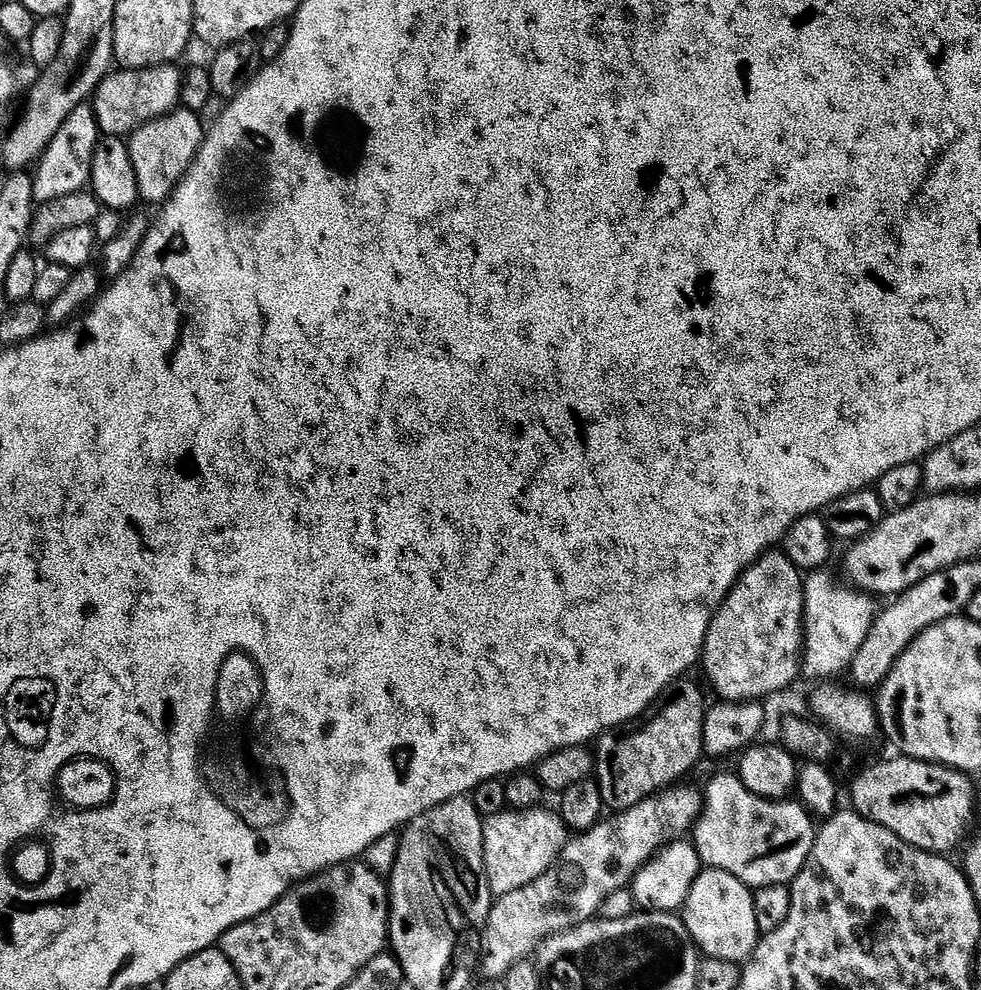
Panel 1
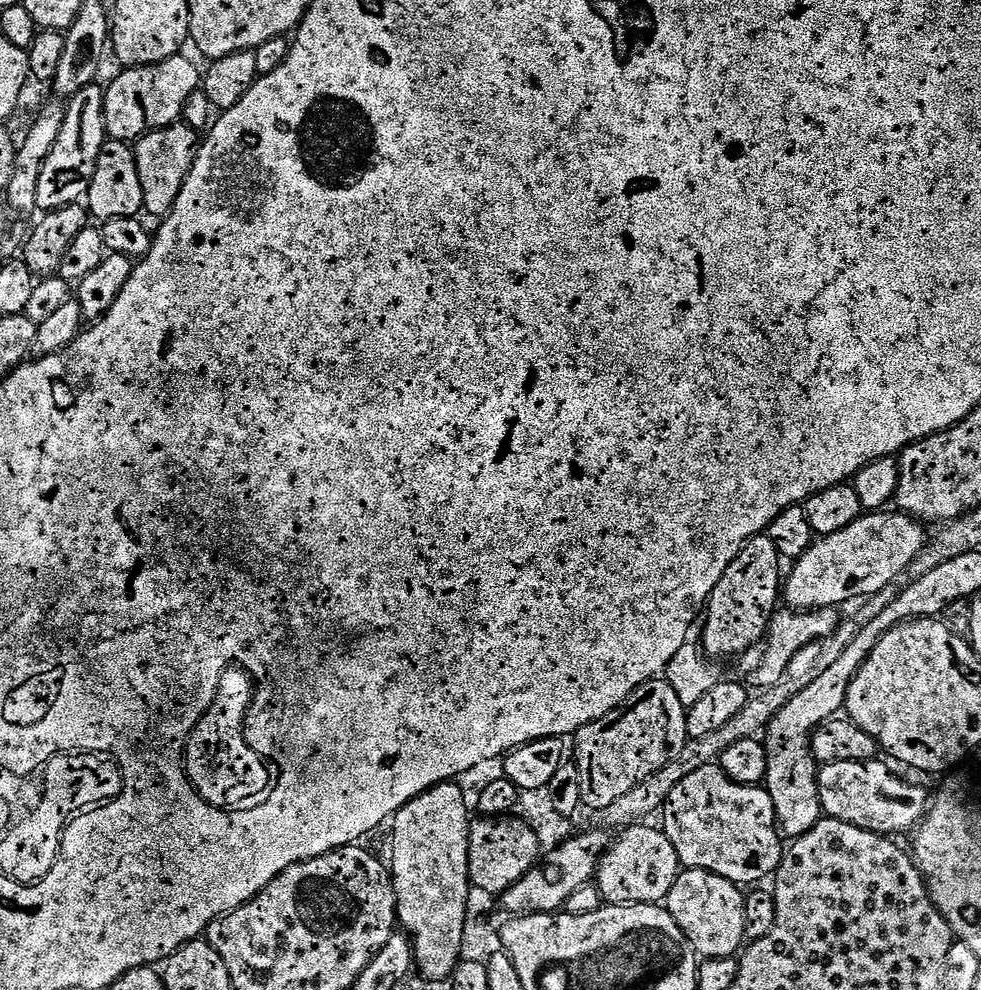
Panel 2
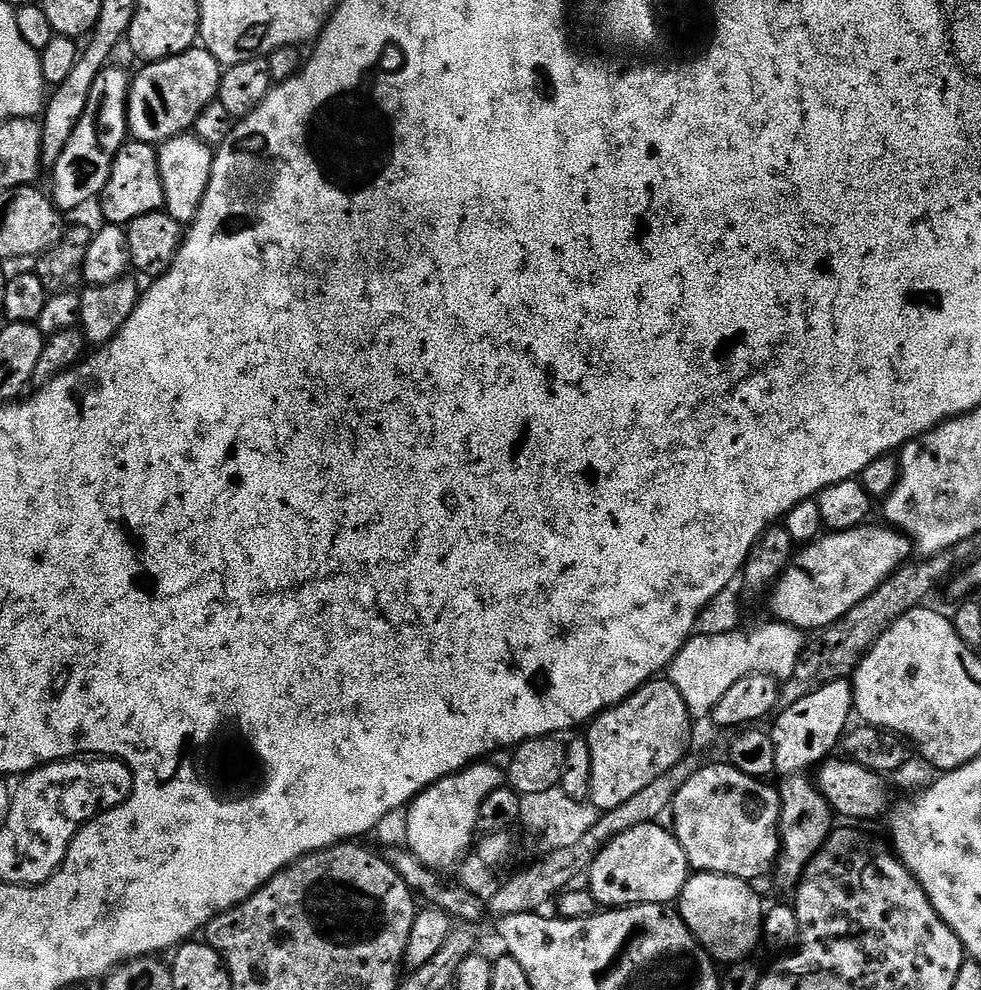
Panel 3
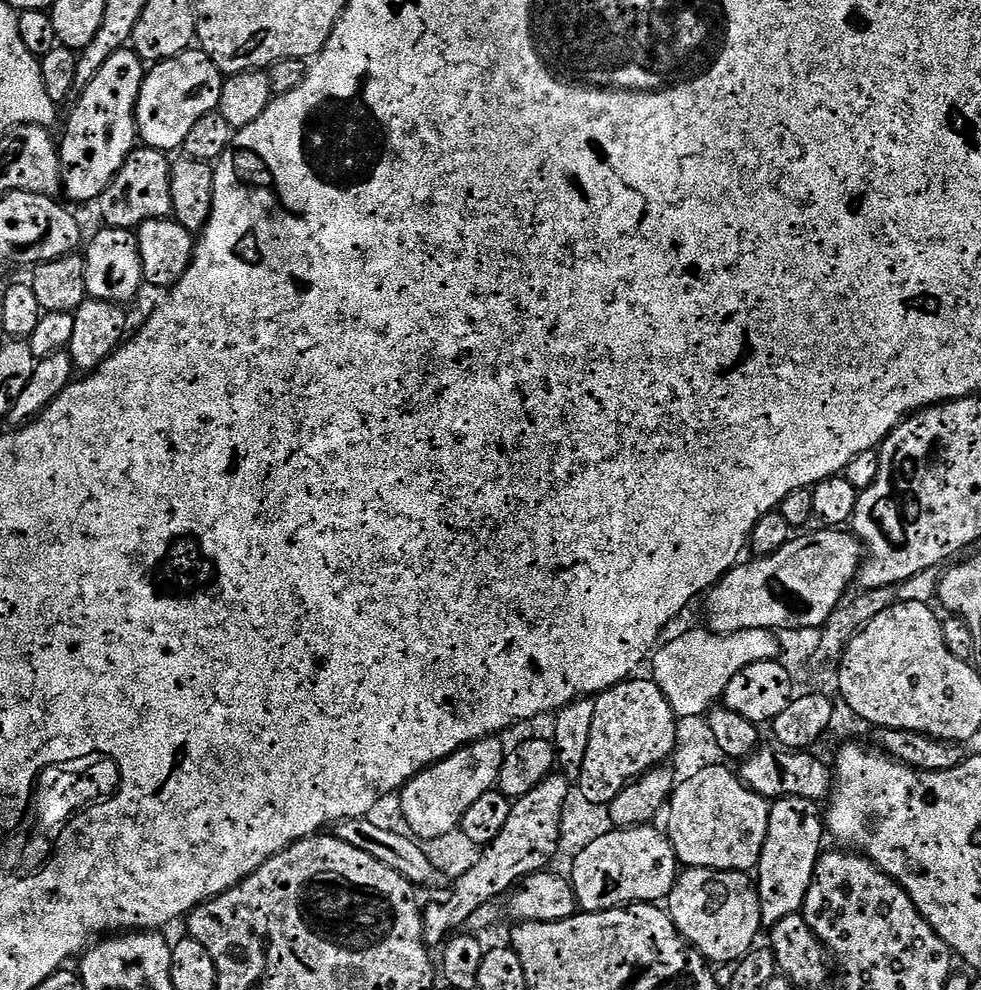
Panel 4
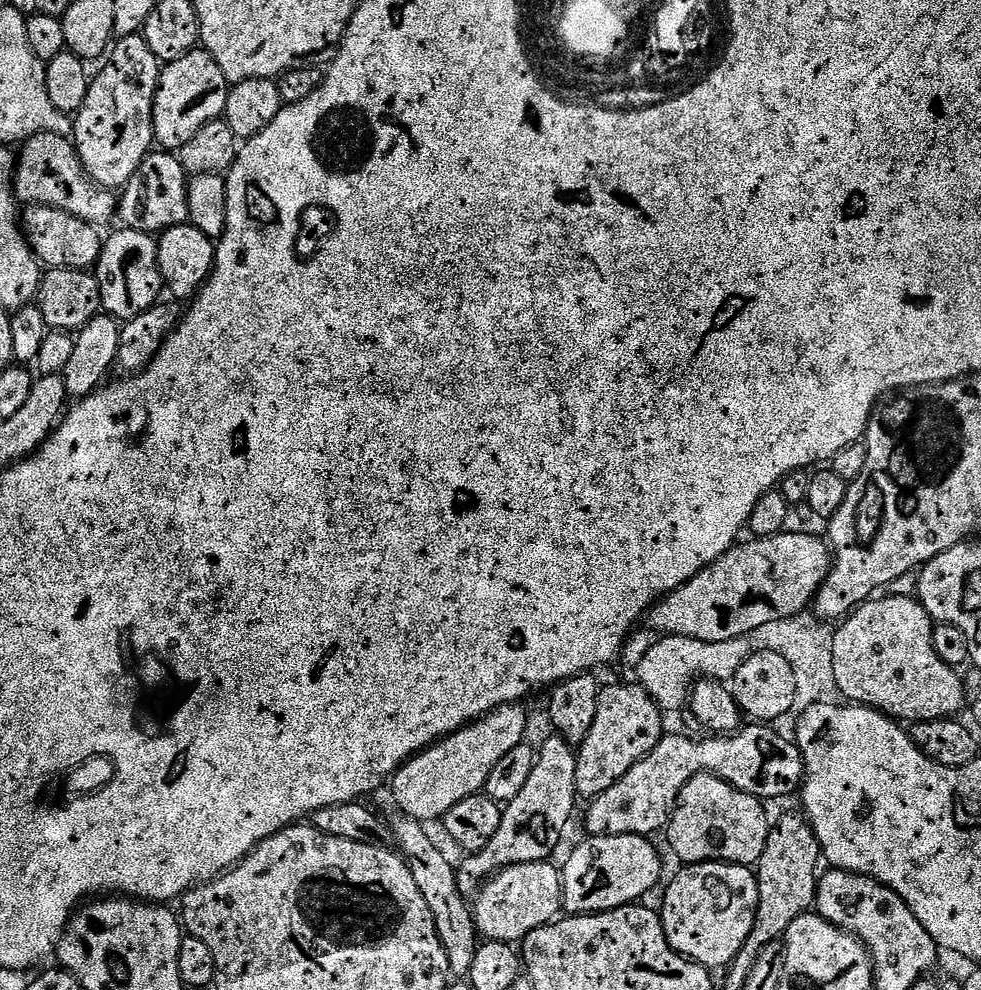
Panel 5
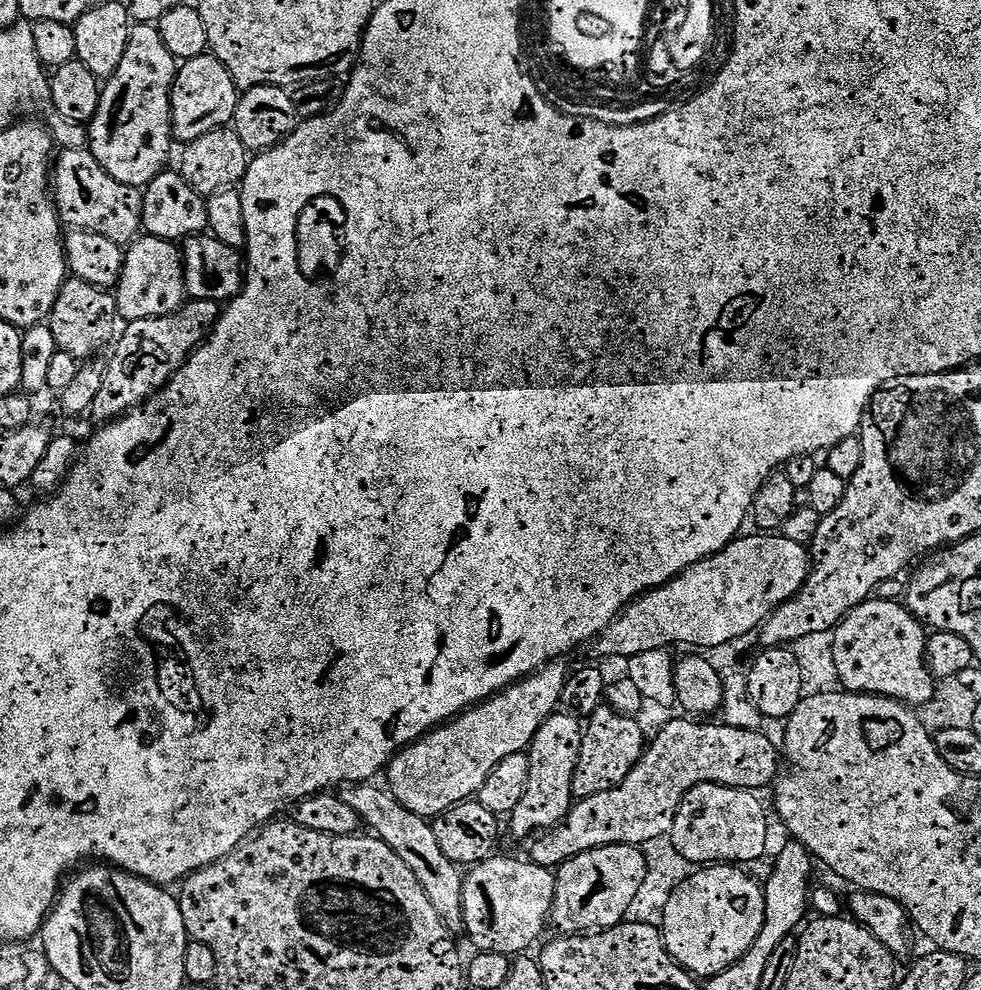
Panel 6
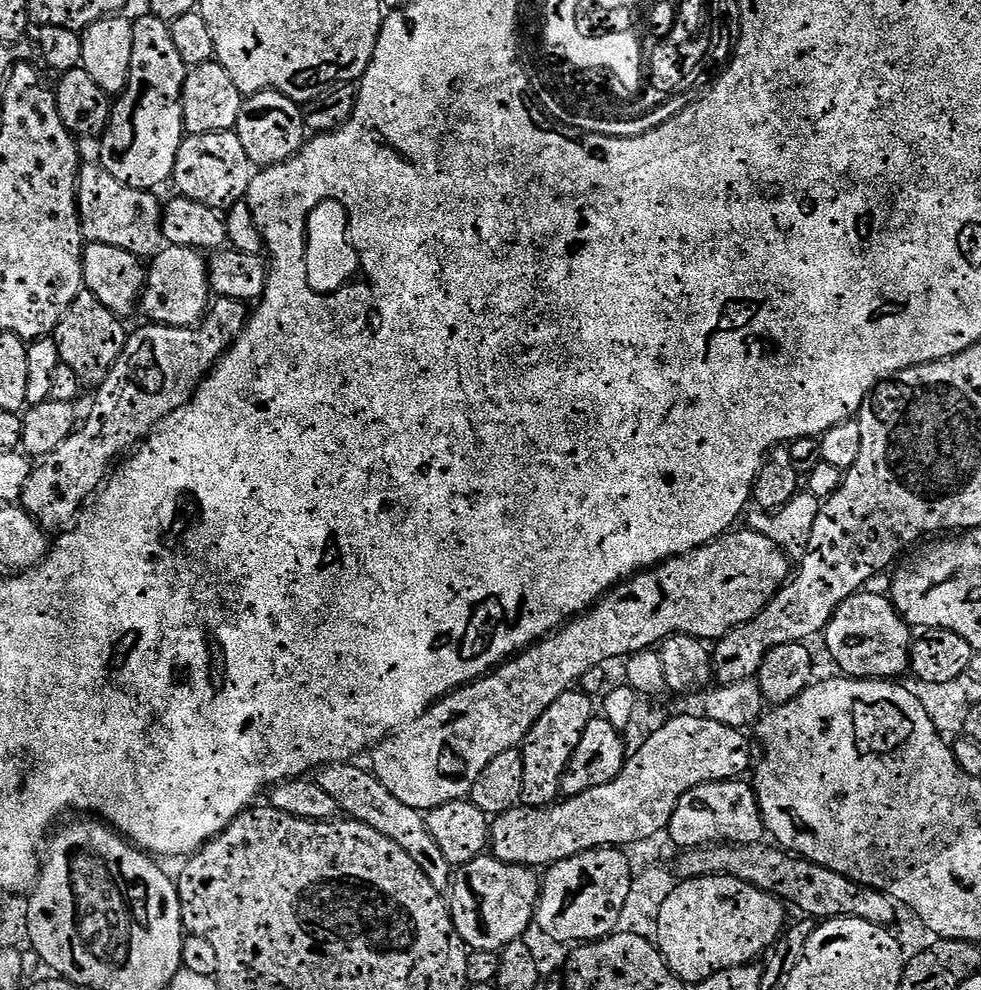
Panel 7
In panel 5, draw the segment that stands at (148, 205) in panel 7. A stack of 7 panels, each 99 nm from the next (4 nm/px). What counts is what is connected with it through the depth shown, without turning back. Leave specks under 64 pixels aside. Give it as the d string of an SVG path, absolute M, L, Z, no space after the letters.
M59 131L54 134L34 134L23 141L16 162L14 191L21 205L57 208L74 214L74 218L82 218L87 224L105 226L118 216L117 193L94 183L92 175L80 161L75 143L69 137L67 140Z

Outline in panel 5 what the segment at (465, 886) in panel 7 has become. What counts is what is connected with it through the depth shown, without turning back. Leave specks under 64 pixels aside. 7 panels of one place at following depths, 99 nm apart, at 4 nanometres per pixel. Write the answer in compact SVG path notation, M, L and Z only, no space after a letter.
M555 863L523 864L506 868L487 881L474 904L476 931L485 941L515 945L534 930L545 928L561 915L564 907L564 878Z

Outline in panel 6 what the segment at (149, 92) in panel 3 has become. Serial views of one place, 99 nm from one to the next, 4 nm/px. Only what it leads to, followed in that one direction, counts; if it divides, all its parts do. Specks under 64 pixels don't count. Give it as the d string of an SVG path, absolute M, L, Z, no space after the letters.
M205 54L183 61L176 69L172 87L172 135L181 145L202 138L216 128L232 124L238 89L230 70L216 56Z

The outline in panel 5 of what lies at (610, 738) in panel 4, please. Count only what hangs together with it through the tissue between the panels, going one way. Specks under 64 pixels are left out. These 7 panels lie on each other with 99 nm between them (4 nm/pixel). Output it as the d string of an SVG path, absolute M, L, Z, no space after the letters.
M639 683L616 684L613 688L605 687L600 693L598 714L594 720L594 726L578 750L578 759L576 761L577 793L581 797L588 796L587 798L600 796L617 784L638 761L650 755L660 745L660 741L666 735L662 717L664 716L659 705Z

